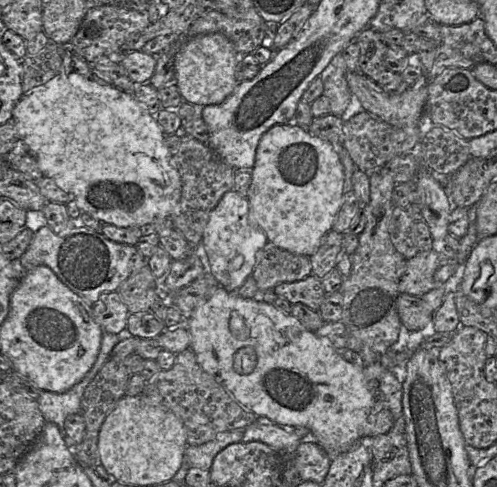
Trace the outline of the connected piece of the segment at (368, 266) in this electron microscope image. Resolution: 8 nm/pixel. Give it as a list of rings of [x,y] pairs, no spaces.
[[[381,167],[369,174],[369,180],[370,201],[363,206],[366,225],[362,233],[359,235],[359,245],[357,249],[350,256],[352,261],[351,272],[347,277],[344,277],[340,288],[340,293],[343,296],[343,316],[341,322],[345,324],[350,334],[347,348],[358,352],[366,366],[380,362],[381,355],[389,350],[389,347],[398,339],[402,323],[396,308],[397,297],[401,293],[422,296],[431,289],[442,286],[443,283],[437,283],[434,279],[436,270],[448,262],[458,263],[459,266],[465,266],[467,259],[478,242],[476,203],[467,208],[469,221],[468,230],[465,236],[459,239],[459,248],[457,252],[455,252],[454,260],[446,260],[446,258],[435,249],[419,251],[413,258],[405,258],[395,249],[389,236],[389,223],[394,210],[392,192],[396,183],[384,167]]]

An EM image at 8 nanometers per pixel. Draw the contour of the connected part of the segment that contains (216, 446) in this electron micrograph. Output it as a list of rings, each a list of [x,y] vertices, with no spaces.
[[[244,429],[221,433],[211,441],[201,445],[187,445],[184,460],[190,467],[210,470],[215,456],[228,445],[242,441]]]

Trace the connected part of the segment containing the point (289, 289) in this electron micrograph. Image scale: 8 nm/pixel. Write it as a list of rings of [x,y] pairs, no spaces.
[[[309,275],[294,282],[282,282],[275,286],[275,294],[286,298],[291,304],[302,303],[318,311],[326,296],[321,279]]]

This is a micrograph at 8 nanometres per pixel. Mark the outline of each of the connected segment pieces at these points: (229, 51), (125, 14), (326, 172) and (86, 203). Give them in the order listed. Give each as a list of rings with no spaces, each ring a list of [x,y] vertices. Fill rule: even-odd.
[[[222,33],[198,35],[184,42],[175,57],[175,78],[183,101],[202,106],[220,104],[238,87],[236,65],[240,59],[232,42]]]
[[[119,4],[89,7],[77,34],[70,41],[71,49],[88,63],[103,55],[109,56],[112,61],[120,63],[122,57],[127,54],[120,54],[119,51],[126,37],[143,31],[150,24],[147,11],[132,10]]]
[[[278,124],[265,132],[257,146],[248,190],[249,222],[261,229],[268,241],[298,255],[310,257],[332,230],[343,204],[344,170],[335,146],[298,125]]]
[[[60,71],[60,73],[47,83],[23,95],[13,108],[12,122],[16,128],[19,139],[24,141],[32,151],[32,155],[35,157],[43,176],[52,179],[59,188],[67,192],[72,197],[72,200],[76,202],[82,213],[90,214],[103,224],[111,224],[124,228],[142,227],[160,219],[170,218],[174,208],[180,202],[182,192],[181,177],[175,166],[174,157],[166,145],[166,134],[162,131],[155,116],[153,116],[131,92],[119,89],[113,85],[100,85],[77,73],[66,74]]]

